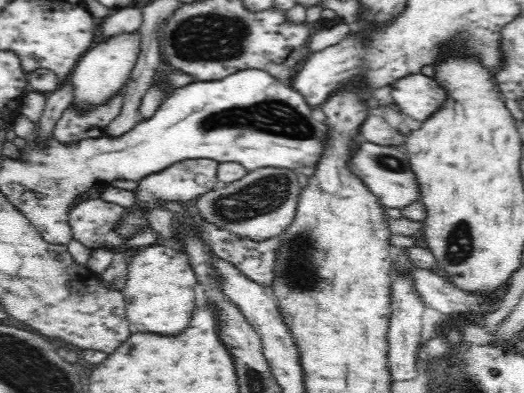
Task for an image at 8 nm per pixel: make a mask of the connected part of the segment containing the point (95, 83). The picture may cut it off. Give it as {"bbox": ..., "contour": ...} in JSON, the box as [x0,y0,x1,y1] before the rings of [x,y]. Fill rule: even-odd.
{"bbox":[70,31,140,107],"contour":[[[136,31],[111,37],[107,42],[100,42],[96,47],[85,51],[76,61],[70,75],[75,97],[73,103],[79,107],[86,107],[90,103],[102,103],[112,93],[116,93],[124,85],[124,81],[131,77],[138,49],[140,49],[140,34]]]}

